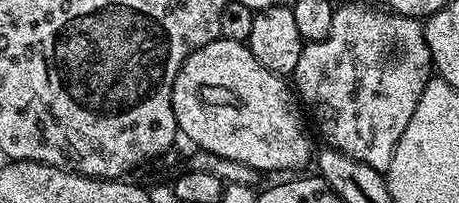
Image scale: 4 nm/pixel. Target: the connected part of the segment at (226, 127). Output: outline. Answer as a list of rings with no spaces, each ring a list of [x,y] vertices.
[[[217,38],[198,51],[190,53],[176,75],[172,87],[172,105],[176,115],[176,127],[182,133],[183,139],[185,136],[186,139],[193,140],[199,151],[242,162],[257,174],[292,174],[295,173],[292,172],[295,168],[304,168],[307,164],[309,167],[313,159],[314,148],[312,152],[312,140],[304,129],[305,113],[297,93],[285,77],[275,76],[273,72],[266,70],[266,66],[262,66],[262,62],[254,58],[247,44]]]

